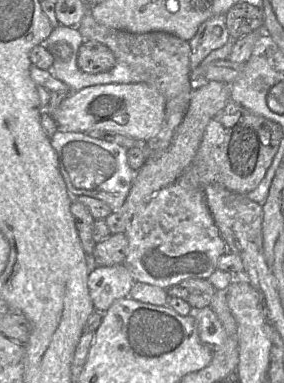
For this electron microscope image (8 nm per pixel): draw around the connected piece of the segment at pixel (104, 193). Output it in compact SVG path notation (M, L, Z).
M58 130L50 138L57 153L59 170L70 195L86 195L106 202L118 211L132 186L135 173L127 157L127 149L114 142L98 139L85 132Z

